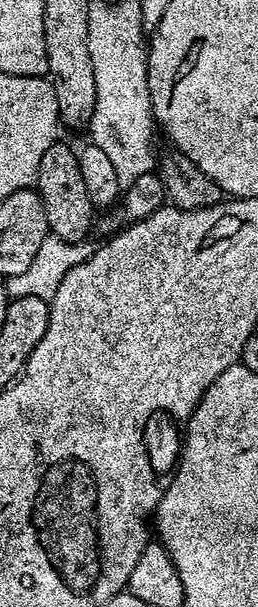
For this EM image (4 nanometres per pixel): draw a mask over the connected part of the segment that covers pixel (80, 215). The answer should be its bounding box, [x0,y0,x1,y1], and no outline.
[34,139,94,243]

